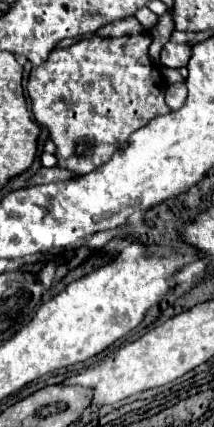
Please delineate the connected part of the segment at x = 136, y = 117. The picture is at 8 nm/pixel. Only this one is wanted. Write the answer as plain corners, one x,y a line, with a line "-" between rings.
148,33
104,39
104,37
90,37
82,39
66,49
54,49
46,63
34,67
28,77
28,95
32,101
32,113
36,121
50,131
50,139
56,145
56,159
58,167
68,169
76,175
86,175
92,167
98,167
110,159
114,151
118,151
132,131
144,127
150,119
158,115
170,113
170,107
164,101
166,81
160,75
158,67
150,63
148,47
152,37

